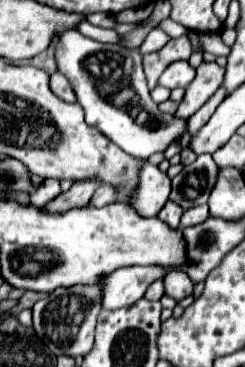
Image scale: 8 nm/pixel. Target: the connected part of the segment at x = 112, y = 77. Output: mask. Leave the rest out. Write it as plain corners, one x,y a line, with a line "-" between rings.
61,34
55,42
55,62
57,70
69,80
77,94
77,102
85,110
85,120
89,126
97,126
111,142
115,142
123,152
137,160
147,160
155,152
165,152
169,144
181,140
187,132
187,120
175,118
173,114
163,114
151,100
147,90
147,80
141,66
139,50
125,50
119,44
103,44
77,34

